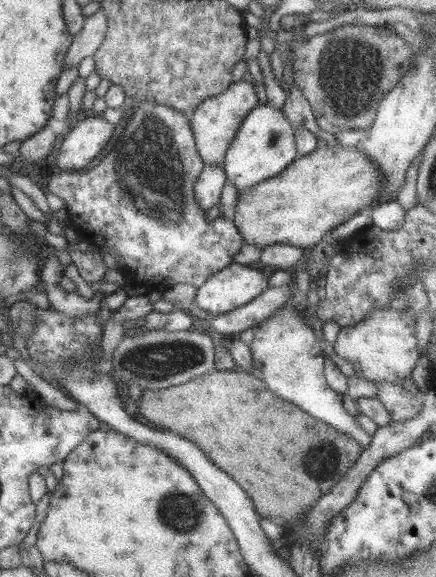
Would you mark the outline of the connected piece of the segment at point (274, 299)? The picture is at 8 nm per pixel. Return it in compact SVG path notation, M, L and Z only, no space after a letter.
M291 283L279 287L267 287L251 302L229 312L209 318L207 331L211 334L235 334L248 328L255 328L265 319L283 307L291 292Z

